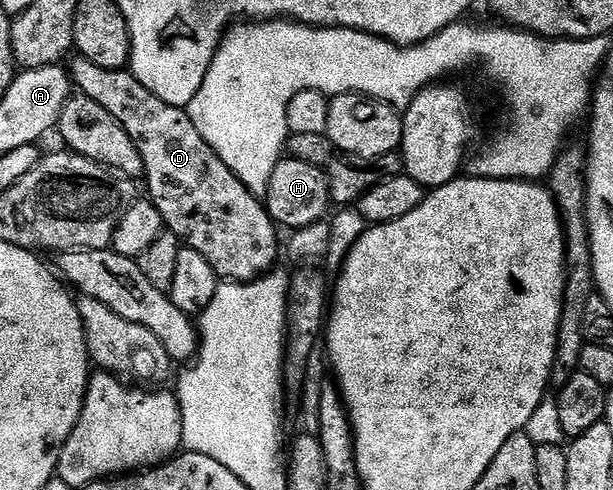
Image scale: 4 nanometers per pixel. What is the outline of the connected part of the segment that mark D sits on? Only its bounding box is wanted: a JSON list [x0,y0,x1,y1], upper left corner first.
[68,56,280,283]

